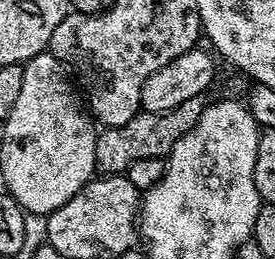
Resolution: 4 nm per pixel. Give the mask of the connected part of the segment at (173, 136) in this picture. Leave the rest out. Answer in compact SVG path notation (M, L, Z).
M205 95L191 97L191 101L183 101L174 111L164 111L162 115L156 115L144 109L137 112L127 125L115 125L106 127L98 134L95 145L95 161L97 171L101 175L123 175L128 172L135 161L143 161L143 157L159 157L165 159L170 149L199 121L203 113L207 99Z

